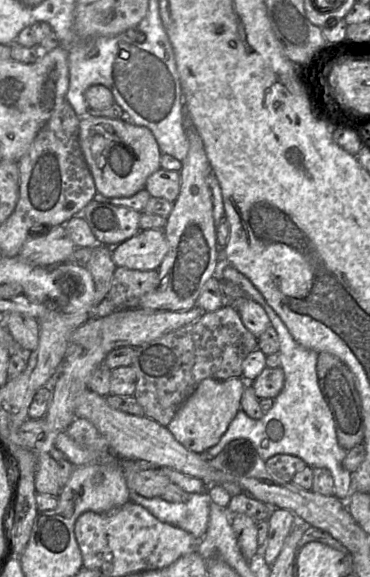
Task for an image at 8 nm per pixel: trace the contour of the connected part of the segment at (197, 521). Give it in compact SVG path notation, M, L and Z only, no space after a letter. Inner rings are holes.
M129 490L129 497L159 521L186 531L197 540L206 533L211 500L207 492L191 493L184 502L168 502L160 497L145 498L134 490Z

